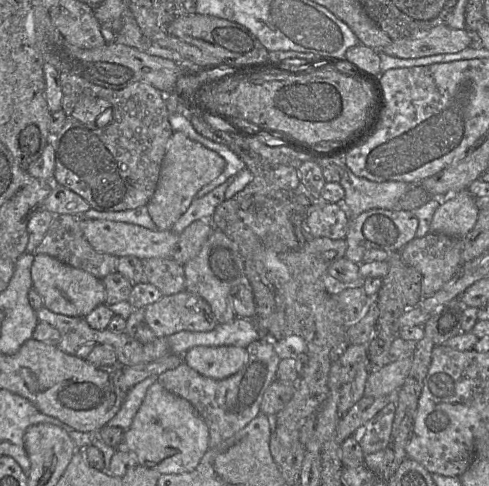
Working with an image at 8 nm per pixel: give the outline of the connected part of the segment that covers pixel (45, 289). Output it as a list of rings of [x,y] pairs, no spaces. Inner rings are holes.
[[[34,254],[31,278],[32,287],[41,296],[43,306],[54,313],[85,318],[93,309],[106,301],[106,290],[102,280],[47,254]]]

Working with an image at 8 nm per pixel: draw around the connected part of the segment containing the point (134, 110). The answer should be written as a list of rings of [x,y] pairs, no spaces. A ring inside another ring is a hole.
[[[65,72],[59,73],[62,88],[62,110],[67,115],[61,131],[52,136],[55,150],[53,183],[72,190],[85,199],[91,208],[102,212],[117,212],[145,206],[156,190],[167,142],[173,134],[169,112],[161,91],[145,82],[136,82],[121,90],[111,90],[92,85],[83,78]],[[84,98],[106,101],[112,110],[112,120],[104,127],[86,125],[72,117],[77,103]]]

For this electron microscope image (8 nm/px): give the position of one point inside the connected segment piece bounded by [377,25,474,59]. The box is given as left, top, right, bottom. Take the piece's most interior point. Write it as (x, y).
(442, 39)

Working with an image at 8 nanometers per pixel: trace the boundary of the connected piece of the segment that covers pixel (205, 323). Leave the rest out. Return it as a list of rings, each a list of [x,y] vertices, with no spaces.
[[[187,290],[163,295],[143,311],[156,337],[168,337],[180,331],[206,332],[218,325],[207,301]]]

